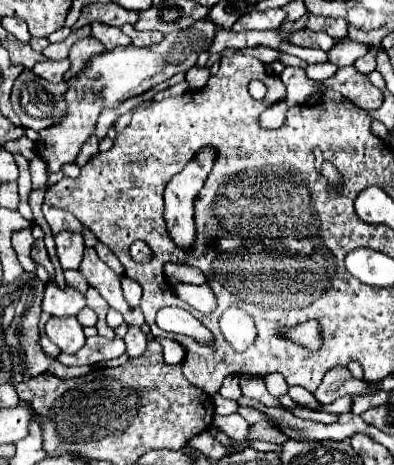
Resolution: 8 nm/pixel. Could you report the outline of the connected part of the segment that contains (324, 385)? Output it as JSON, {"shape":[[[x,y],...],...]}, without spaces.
{"shape":[[[345,366],[331,368],[323,376],[321,386],[315,390],[315,398],[321,404],[331,404],[333,400],[337,400],[345,394],[371,394],[369,392],[369,382],[355,380]]]}

